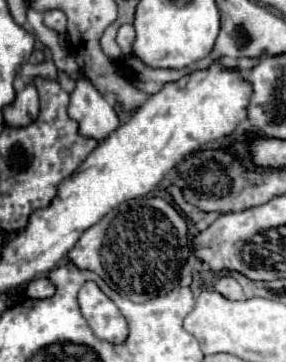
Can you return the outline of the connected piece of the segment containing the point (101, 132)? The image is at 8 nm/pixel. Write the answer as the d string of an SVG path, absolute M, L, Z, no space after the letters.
M77 78L75 82L69 102L69 116L79 122L79 132L83 136L95 140L107 138L119 126L115 108L109 106L107 100L85 78Z

